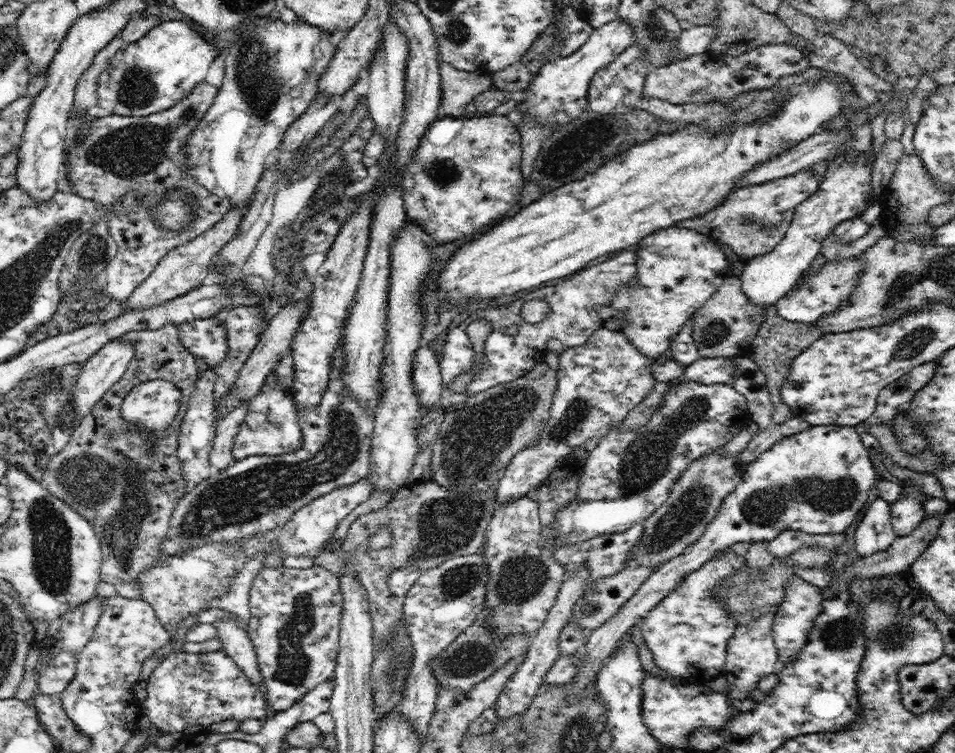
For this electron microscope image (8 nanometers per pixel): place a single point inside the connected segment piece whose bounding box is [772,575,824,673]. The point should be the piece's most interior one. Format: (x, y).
(793, 621)

